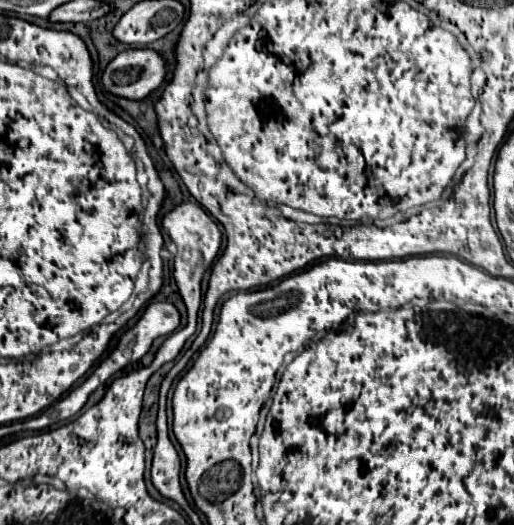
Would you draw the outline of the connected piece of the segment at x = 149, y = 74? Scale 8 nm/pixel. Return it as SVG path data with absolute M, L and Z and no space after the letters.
M155 49L121 51L103 71L107 91L127 99L143 99L167 77L167 61Z

